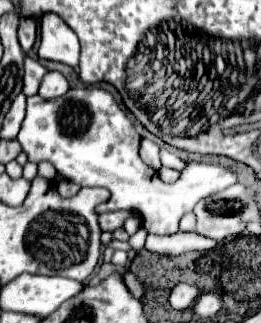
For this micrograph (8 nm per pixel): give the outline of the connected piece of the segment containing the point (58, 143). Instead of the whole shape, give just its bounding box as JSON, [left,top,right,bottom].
[18,88,238,234]

